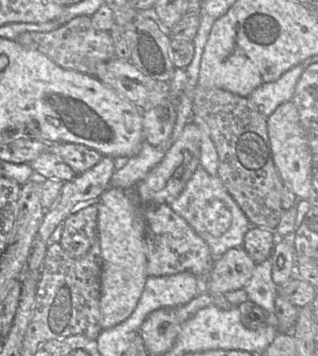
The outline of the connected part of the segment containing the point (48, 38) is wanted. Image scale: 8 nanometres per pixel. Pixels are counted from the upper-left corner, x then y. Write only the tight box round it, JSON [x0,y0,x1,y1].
[16,16,115,77]

